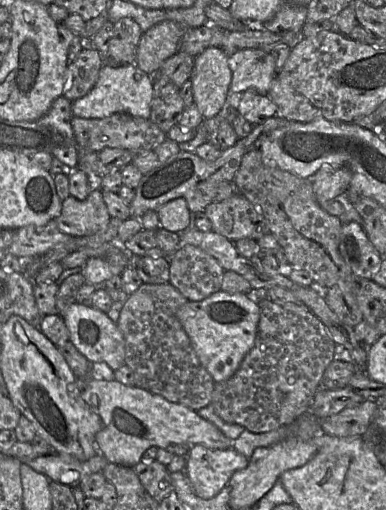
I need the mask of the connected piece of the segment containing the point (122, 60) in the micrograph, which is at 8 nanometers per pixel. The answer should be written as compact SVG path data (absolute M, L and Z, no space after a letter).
M125 17L113 23L113 36L109 41L108 56L119 65L135 63L142 30L137 22Z

